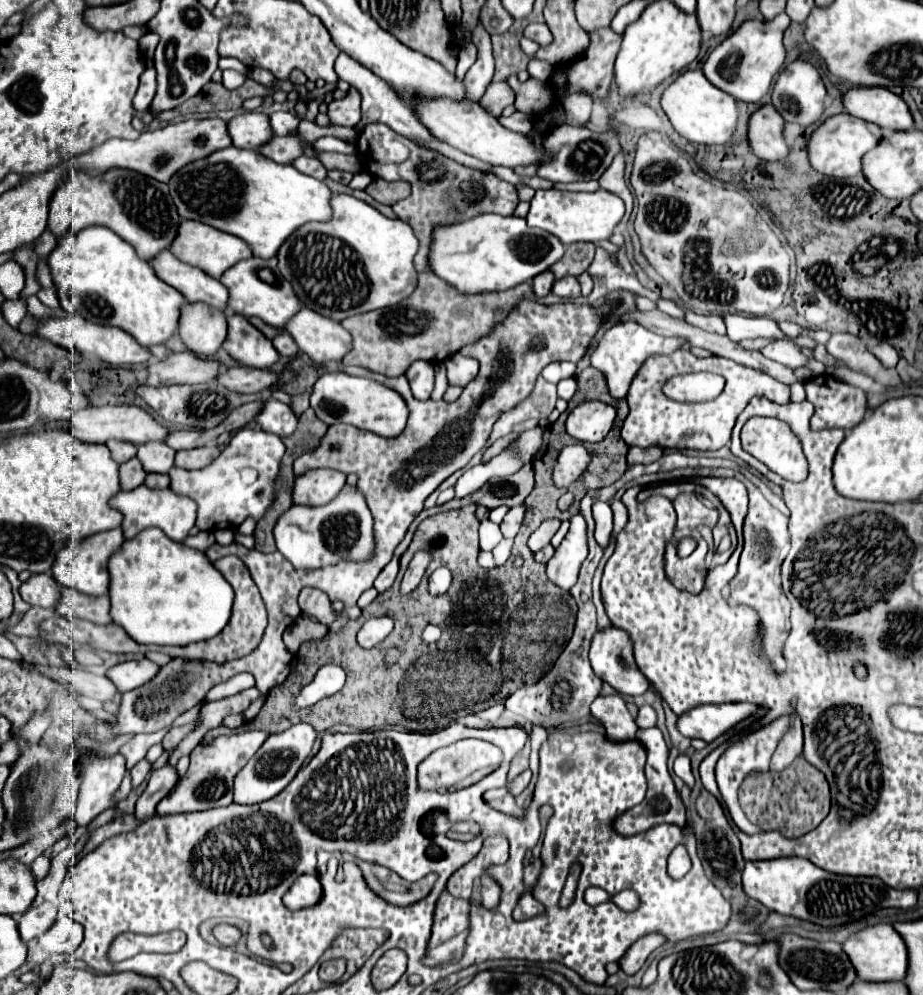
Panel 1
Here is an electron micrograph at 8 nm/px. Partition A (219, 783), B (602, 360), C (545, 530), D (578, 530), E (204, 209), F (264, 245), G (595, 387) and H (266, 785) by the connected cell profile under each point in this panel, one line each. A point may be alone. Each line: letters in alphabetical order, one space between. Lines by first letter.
A
B
C
D
E F
G
H

